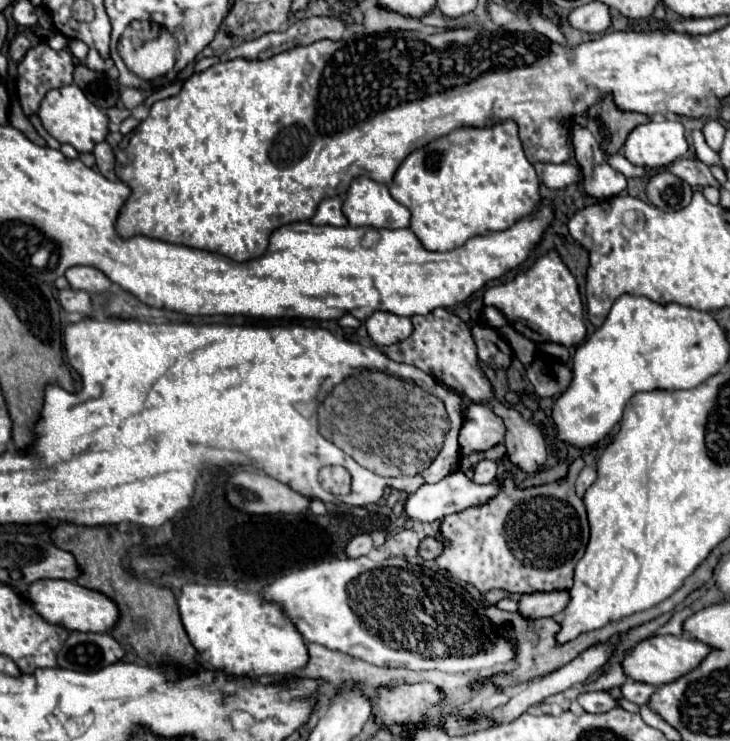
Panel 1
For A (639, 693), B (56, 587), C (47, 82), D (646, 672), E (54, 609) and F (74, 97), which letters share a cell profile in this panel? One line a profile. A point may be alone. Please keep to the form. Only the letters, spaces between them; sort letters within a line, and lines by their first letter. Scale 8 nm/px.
A
B E
C
D
F

